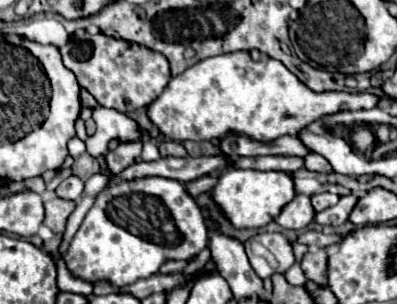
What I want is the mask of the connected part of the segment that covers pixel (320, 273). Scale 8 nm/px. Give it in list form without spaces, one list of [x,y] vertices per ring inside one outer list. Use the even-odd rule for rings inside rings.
[[[323,248],[311,250],[303,256],[303,268],[311,268],[311,280],[327,286],[327,252]],[[311,254],[311,256],[309,256]]]

